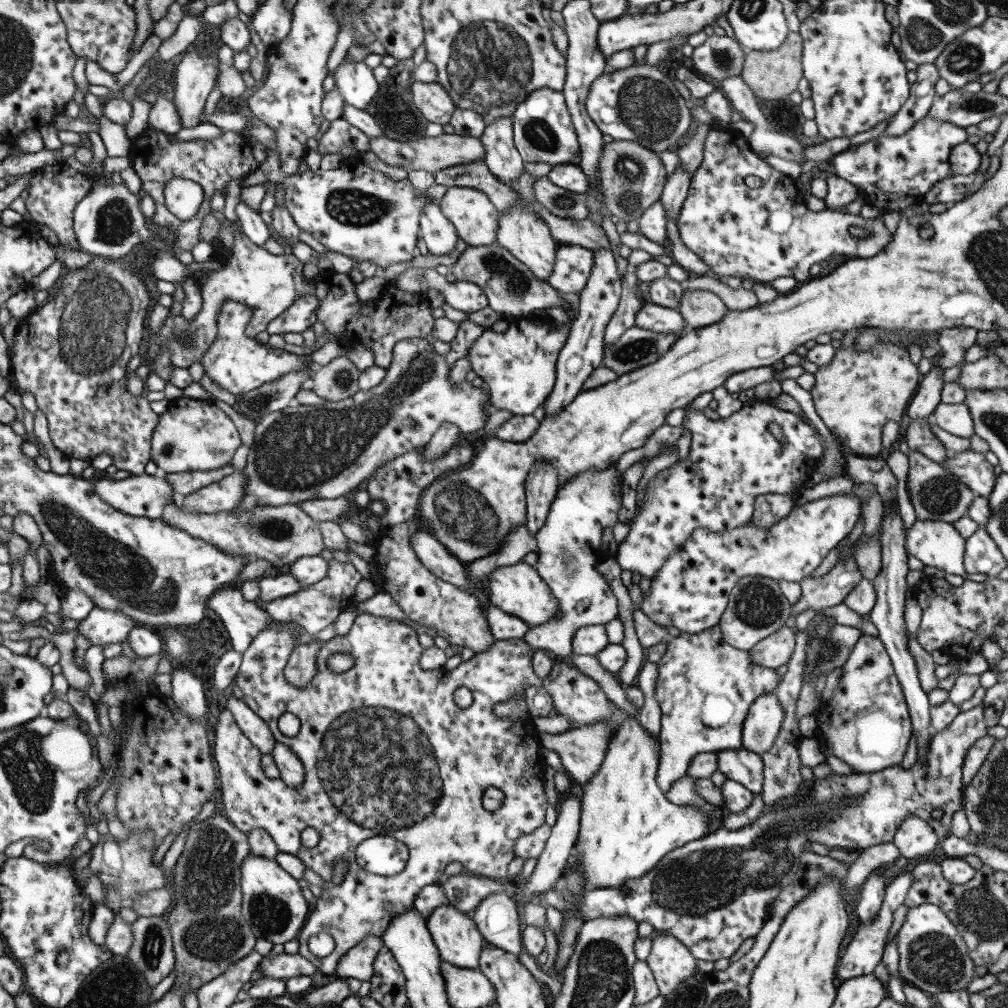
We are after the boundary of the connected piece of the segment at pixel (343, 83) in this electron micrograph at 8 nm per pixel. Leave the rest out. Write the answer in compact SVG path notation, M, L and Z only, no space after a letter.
M342 61L333 71L334 89L339 92L345 104L356 107L361 111L367 109L369 100L377 93L378 82L362 62Z

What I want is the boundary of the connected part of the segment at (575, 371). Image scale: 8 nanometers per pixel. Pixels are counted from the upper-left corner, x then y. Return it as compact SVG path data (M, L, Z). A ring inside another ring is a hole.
M609 248L591 250L592 267L585 286L578 292L579 302L577 316L574 317L568 330L567 338L558 352L555 364L554 385L543 403L544 416L556 414L567 406L581 391L582 382L595 368L600 367L603 356L603 331L617 308L622 288L615 258Z

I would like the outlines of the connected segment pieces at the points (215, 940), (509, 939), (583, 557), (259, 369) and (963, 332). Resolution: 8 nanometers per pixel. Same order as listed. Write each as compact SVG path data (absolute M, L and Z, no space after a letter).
M214 812L205 820L190 826L183 849L168 876L167 888L173 897L171 906L163 916L171 935L174 954L175 977L170 989L180 984L198 989L202 984L219 976L230 964L241 960L252 951L256 936L241 916L239 886L239 867L250 849L246 836L227 818Z
M493 891L475 907L471 920L487 943L517 957L523 950L519 909L505 891Z
M615 463L596 471L589 469L572 476L558 487L555 498L551 501L544 525L534 534L536 542L537 561L532 568L543 579L543 583L551 591L551 595L557 599L559 612L557 618L541 626L529 627L521 640L529 646L531 652L544 651L553 659L563 659L568 656L571 649L571 638L577 629L597 625L605 626L611 620L617 619L617 599L612 594L603 576L595 570L595 564L610 557L608 551L601 549L601 532L604 528L611 529L617 522L617 510L621 506L621 479L618 479Z
M223 301L217 315L215 340L199 361L203 366L204 374L209 379L224 391L236 396L277 380L284 374L301 371L301 365L307 361L305 355L292 354L282 348L269 346L268 343L259 343L254 338L245 336L243 330L251 315L252 312L244 304Z
M957 326L942 329L938 332L937 345L940 349L939 369L949 369L963 360L965 351L976 344L976 332L974 328Z

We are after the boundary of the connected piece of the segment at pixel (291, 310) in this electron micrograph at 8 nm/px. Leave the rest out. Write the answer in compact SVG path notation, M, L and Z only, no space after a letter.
M302 294L279 316L267 323L267 334L283 335L285 332L305 332L316 321L315 311L318 300L310 294Z

